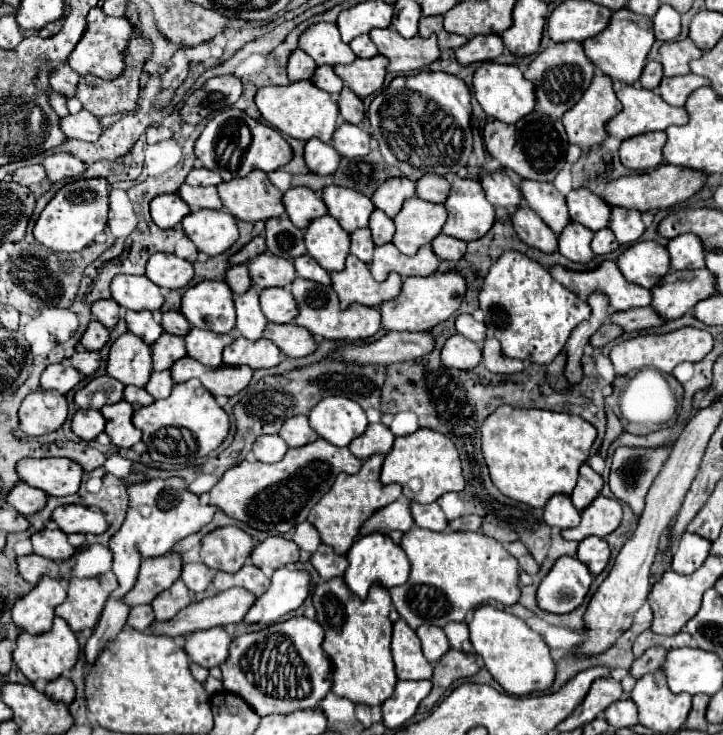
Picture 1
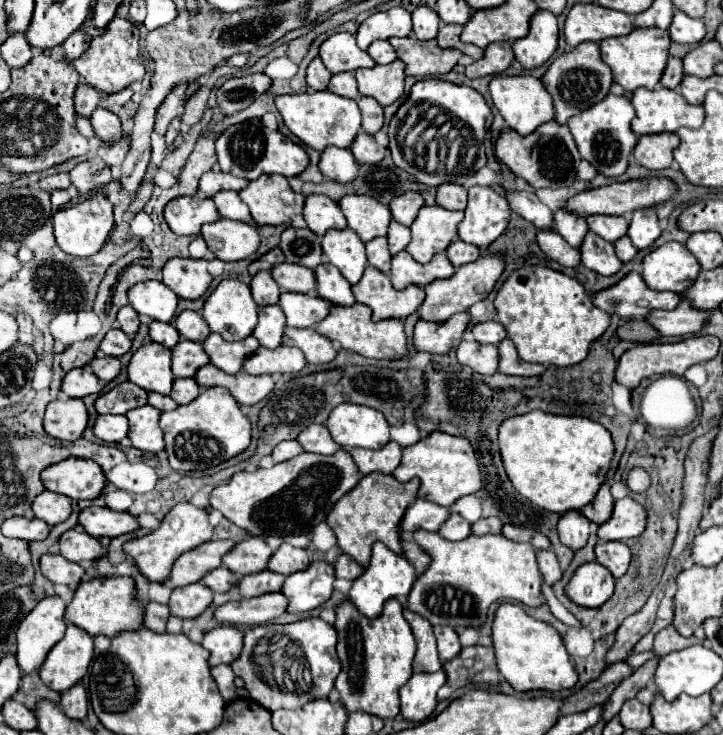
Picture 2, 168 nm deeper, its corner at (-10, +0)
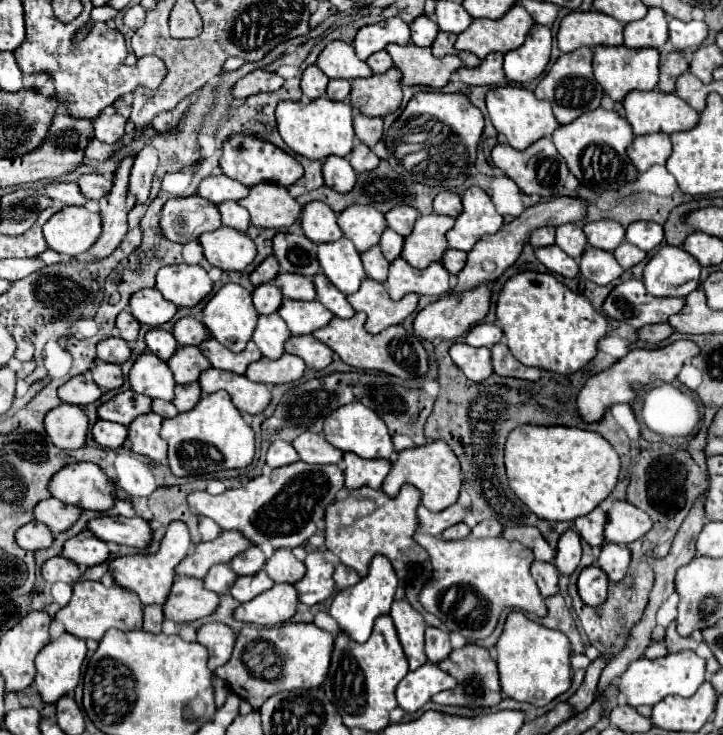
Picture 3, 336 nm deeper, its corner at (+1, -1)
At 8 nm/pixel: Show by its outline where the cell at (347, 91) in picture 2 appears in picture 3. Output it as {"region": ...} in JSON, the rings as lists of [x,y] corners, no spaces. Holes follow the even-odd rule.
{"region":[[[329,80],[325,96],[329,100],[347,100],[349,92],[351,92],[351,82],[349,80]]]}

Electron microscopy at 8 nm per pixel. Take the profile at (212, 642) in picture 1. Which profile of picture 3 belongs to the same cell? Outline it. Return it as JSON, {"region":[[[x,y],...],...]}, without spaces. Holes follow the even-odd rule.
{"region":[[[207,622],[197,630],[197,642],[209,650],[209,668],[215,670],[231,658],[235,632],[221,622]]]}

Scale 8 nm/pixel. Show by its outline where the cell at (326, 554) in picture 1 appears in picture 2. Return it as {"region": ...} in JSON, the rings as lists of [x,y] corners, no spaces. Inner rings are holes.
{"region":[[[342,553],[336,563],[334,563],[334,571],[336,571],[336,577],[342,577],[342,579],[348,579],[348,581],[354,581],[356,577],[360,577],[360,573],[364,571],[352,557],[348,557],[346,553]]]}

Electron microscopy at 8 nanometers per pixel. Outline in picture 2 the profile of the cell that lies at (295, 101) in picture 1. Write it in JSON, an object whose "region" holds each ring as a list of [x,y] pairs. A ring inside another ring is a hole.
{"region":[[[316,91],[316,93],[292,93],[292,95],[278,95],[274,99],[284,125],[308,147],[316,151],[324,151],[328,145],[334,147],[348,147],[354,137],[360,133],[360,109],[354,99],[344,99],[330,91]]]}

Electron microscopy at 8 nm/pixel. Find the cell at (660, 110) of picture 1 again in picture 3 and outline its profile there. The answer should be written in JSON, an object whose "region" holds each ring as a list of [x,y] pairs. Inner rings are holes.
{"region":[[[659,90],[629,92],[623,106],[635,136],[651,132],[685,132],[699,122],[699,112],[689,108],[677,94],[665,94]]]}

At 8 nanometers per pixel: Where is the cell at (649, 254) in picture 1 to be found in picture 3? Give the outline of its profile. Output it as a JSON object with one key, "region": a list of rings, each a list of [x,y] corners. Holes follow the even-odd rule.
{"region":[[[663,246],[643,272],[643,284],[653,296],[687,296],[699,286],[699,278],[701,264],[677,246]]]}

